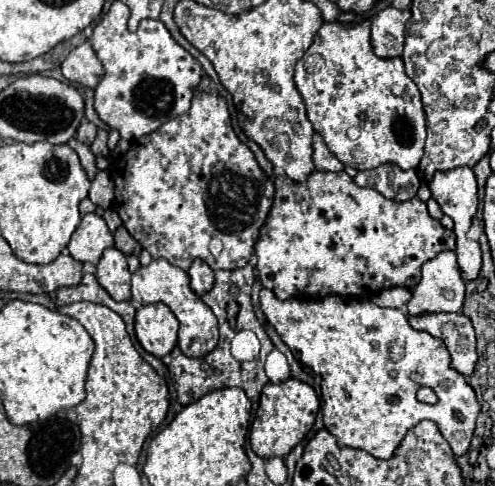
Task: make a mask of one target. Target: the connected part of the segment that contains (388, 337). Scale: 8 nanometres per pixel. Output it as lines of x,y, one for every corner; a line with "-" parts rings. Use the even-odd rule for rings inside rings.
261,289
261,309
283,343
293,351
302,365
307,365
313,372
313,387
317,394
321,394
323,403
321,411
324,427
337,439
337,445
341,449
363,449
373,457
389,459
409,427
417,425
423,419
431,419
439,425
443,437
449,441
457,457
469,449
479,415
475,393
465,377
449,367
451,357
445,343
437,337
431,337
429,333
415,331
401,309
385,309
369,299
347,299
345,303
339,295
329,295
325,299
279,301
269,289
-
425,385
437,393
439,401
435,405
421,403
417,399
417,391

